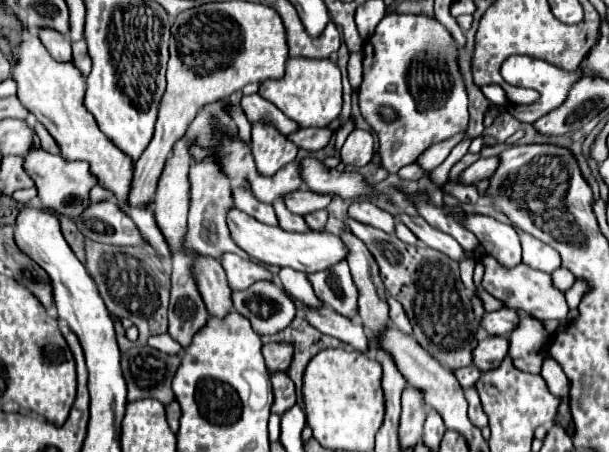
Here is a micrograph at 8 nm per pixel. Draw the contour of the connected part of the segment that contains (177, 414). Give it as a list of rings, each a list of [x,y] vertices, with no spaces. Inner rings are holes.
[[[173,401],[173,405],[169,403],[167,405],[167,421],[169,421],[169,427],[177,433],[179,429],[179,419],[181,419],[181,407],[177,401]]]

